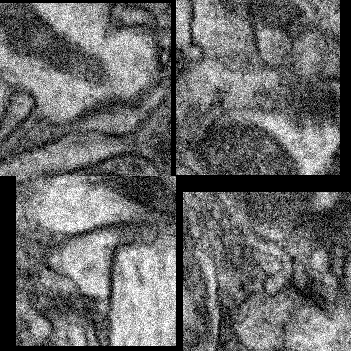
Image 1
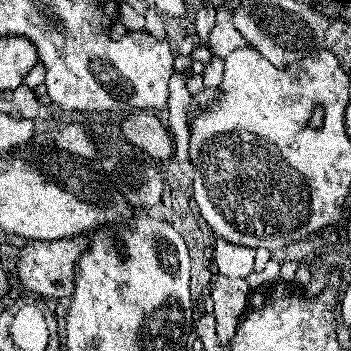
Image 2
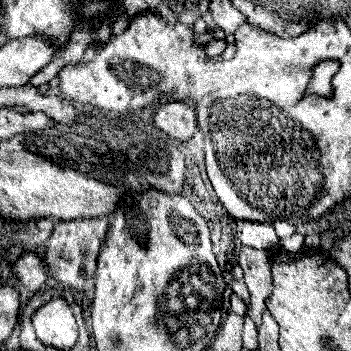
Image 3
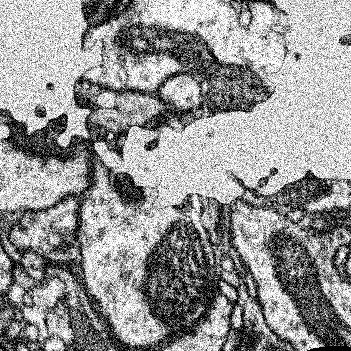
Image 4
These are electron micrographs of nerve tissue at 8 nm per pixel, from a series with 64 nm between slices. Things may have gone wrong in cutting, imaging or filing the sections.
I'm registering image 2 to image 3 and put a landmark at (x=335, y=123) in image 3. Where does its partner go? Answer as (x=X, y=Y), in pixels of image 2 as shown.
(x=327, y=167)

